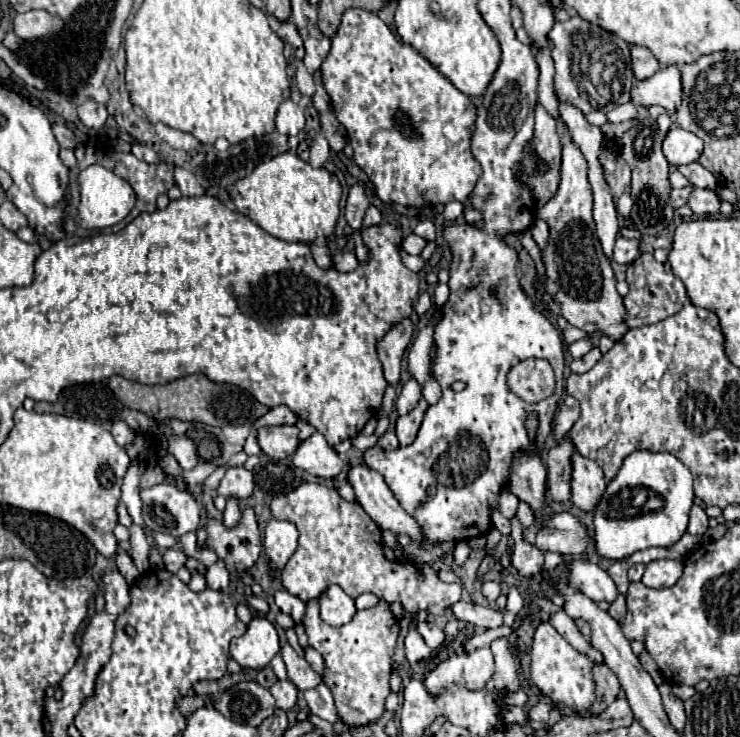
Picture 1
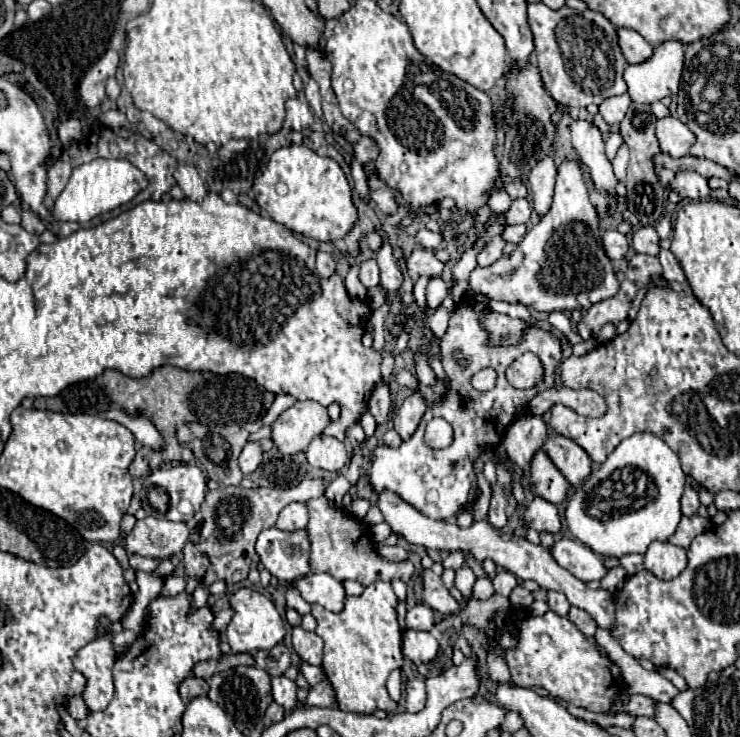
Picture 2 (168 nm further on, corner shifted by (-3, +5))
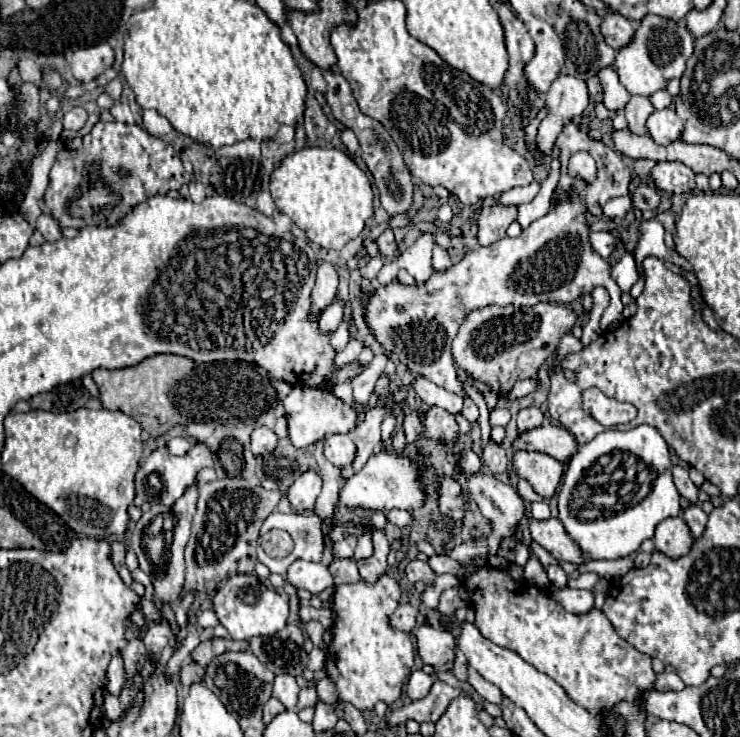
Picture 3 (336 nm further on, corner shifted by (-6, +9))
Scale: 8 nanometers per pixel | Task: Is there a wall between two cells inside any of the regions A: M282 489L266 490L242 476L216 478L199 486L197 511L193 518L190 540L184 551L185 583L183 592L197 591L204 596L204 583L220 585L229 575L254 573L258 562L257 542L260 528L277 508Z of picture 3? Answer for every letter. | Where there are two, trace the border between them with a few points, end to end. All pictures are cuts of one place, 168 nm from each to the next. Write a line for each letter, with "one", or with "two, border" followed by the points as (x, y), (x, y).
A: one

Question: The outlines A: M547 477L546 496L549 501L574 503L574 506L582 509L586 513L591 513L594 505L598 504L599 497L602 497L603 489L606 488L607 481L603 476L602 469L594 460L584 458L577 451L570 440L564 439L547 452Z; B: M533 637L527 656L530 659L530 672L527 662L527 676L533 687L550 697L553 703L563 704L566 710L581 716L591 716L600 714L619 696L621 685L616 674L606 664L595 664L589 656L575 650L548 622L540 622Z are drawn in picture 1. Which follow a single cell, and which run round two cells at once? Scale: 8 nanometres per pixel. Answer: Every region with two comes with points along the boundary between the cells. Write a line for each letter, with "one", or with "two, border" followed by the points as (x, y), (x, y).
A: two, border (574, 450), (570, 454), (569, 485), (571, 500)
B: two, border (595, 664), (592, 667), (592, 676), (596, 697), (589, 708), (579, 713)

